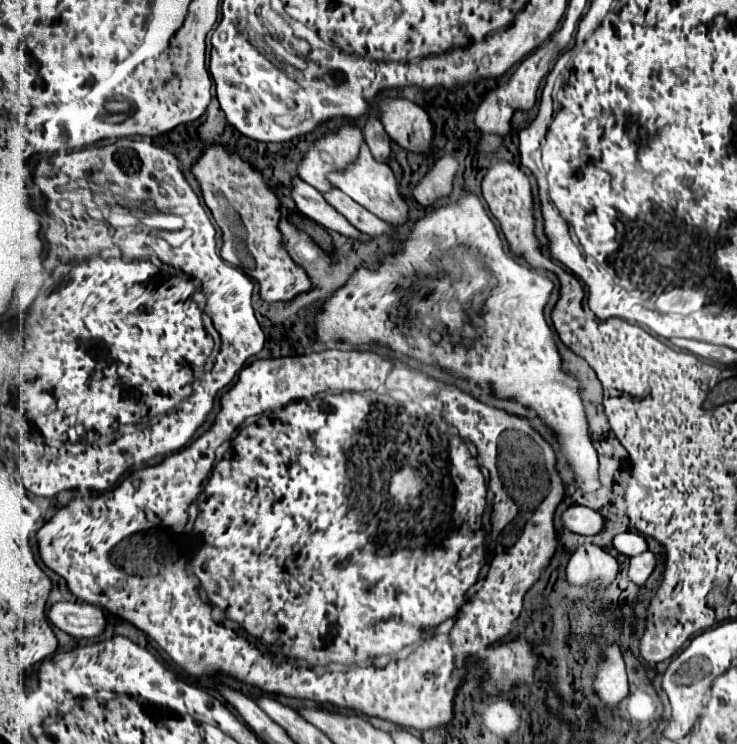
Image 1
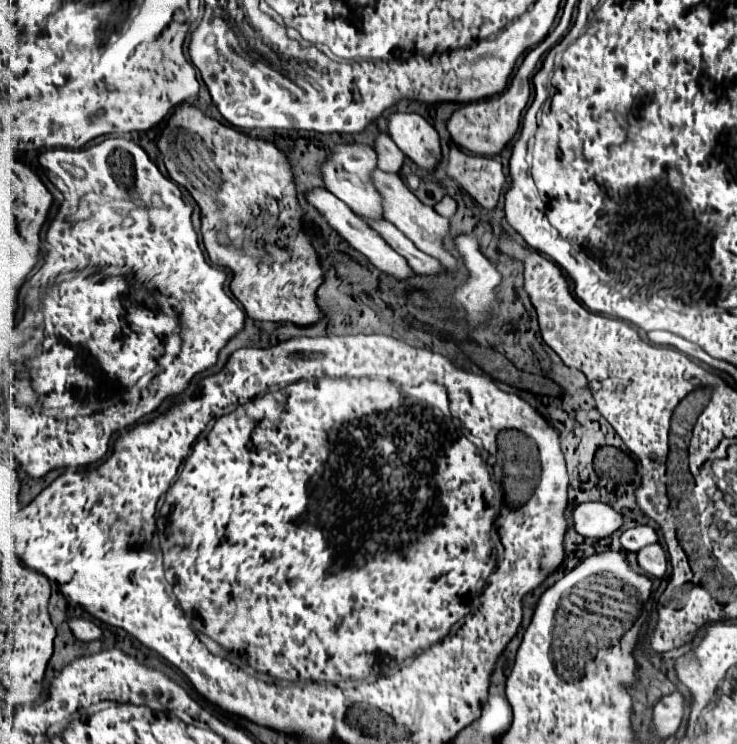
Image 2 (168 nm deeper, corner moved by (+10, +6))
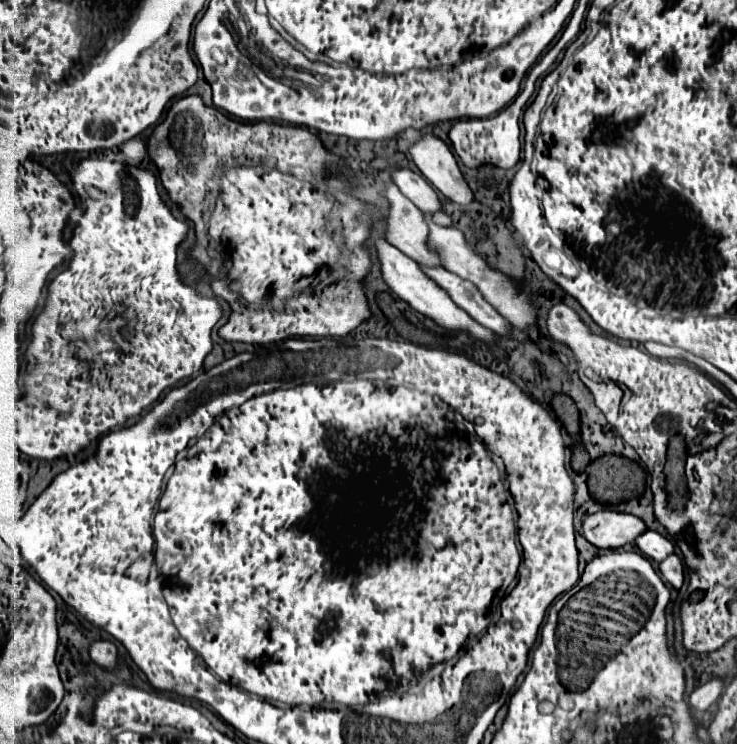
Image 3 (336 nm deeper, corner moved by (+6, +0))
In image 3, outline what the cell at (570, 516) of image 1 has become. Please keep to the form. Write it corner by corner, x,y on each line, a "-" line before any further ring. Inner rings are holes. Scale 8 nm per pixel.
609,509
593,513
583,521
583,537
601,549
619,549
633,543
633,539
645,529
647,527
639,517

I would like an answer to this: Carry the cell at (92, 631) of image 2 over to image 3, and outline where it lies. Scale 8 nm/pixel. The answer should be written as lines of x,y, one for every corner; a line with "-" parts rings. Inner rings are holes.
95,641
89,647
91,659
101,667
115,667
117,663
117,647
111,641

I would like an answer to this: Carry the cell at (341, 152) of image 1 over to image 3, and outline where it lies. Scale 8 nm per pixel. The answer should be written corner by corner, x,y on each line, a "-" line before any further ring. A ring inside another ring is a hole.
391,181
385,185
383,195
389,201
385,239
421,265
441,265
429,255
429,251
425,251
425,235
429,229
425,227
423,213

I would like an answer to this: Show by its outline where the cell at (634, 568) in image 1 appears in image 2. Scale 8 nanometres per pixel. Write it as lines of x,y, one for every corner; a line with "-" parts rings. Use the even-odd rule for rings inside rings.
649,545
637,553
639,567
651,577
663,577
667,571
667,559
661,545

